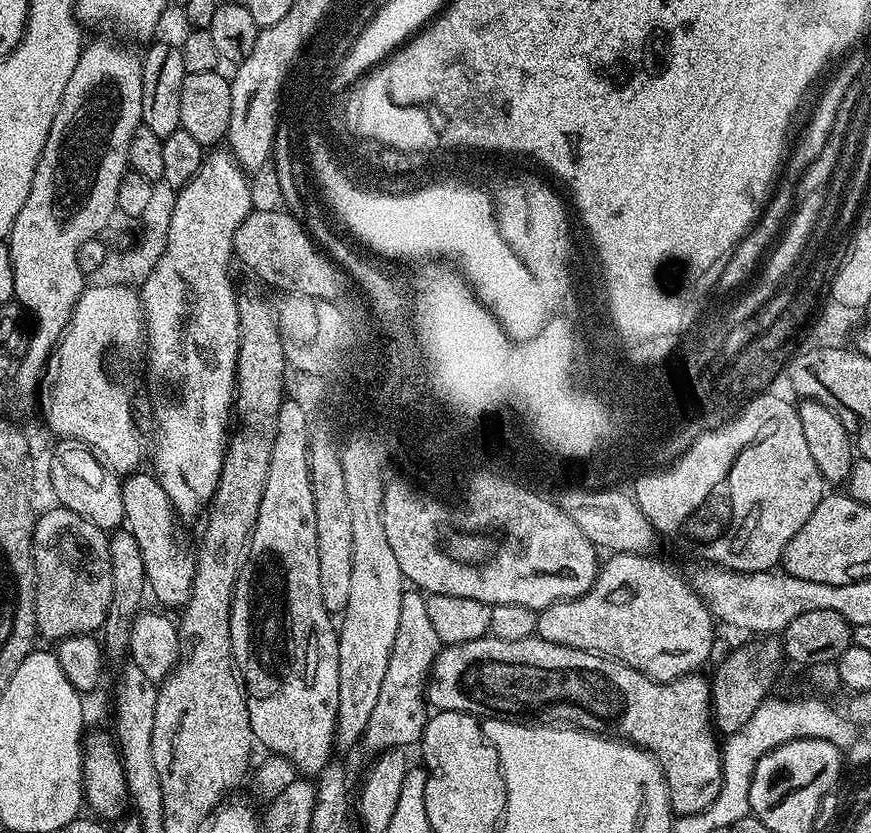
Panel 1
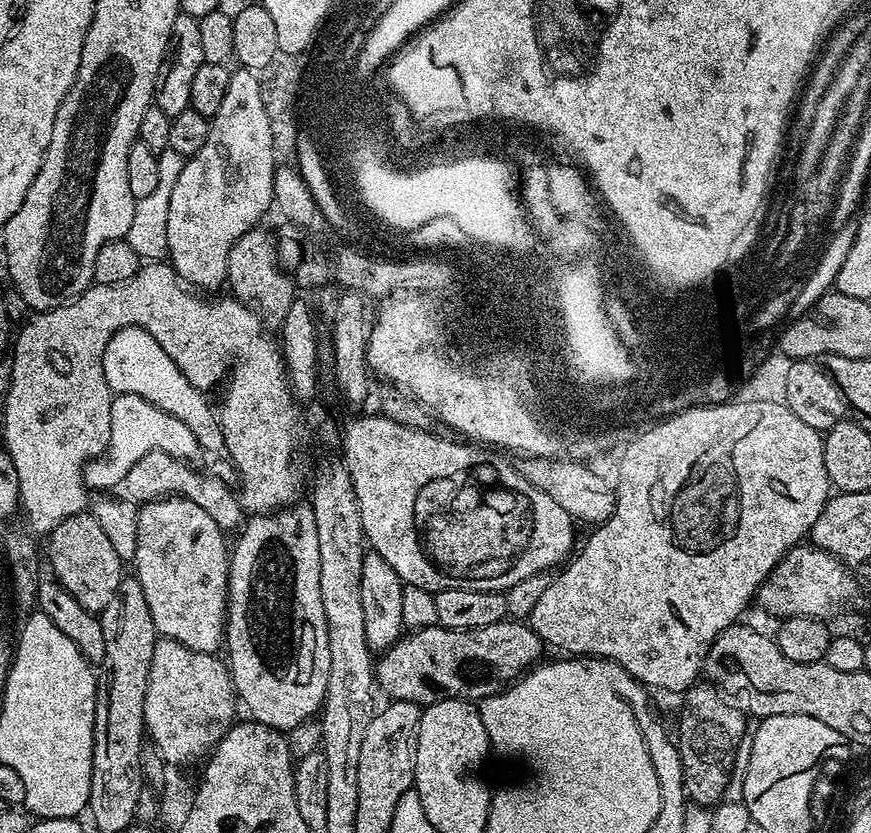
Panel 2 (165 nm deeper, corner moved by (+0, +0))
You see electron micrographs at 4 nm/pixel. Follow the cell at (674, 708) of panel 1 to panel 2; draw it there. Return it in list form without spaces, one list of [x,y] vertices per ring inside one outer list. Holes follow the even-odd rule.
[[[505,618],[494,622],[494,626],[482,626],[482,630],[450,630],[449,628],[441,628],[439,626],[435,628],[417,628],[415,630],[409,631],[407,634],[401,635],[395,644],[387,651],[381,651],[379,653],[378,659],[374,664],[374,680],[384,692],[389,692],[389,697],[392,700],[405,700],[411,704],[418,704],[421,706],[427,706],[430,704],[435,704],[438,699],[438,693],[436,693],[436,688],[441,688],[443,695],[448,698],[455,698],[458,700],[471,700],[473,702],[479,702],[487,698],[488,696],[493,696],[495,692],[503,692],[509,684],[520,679],[529,668],[533,667],[541,659],[540,656],[546,652],[546,645],[543,640],[538,638],[538,634],[532,629],[527,623],[513,620],[511,618]]]

